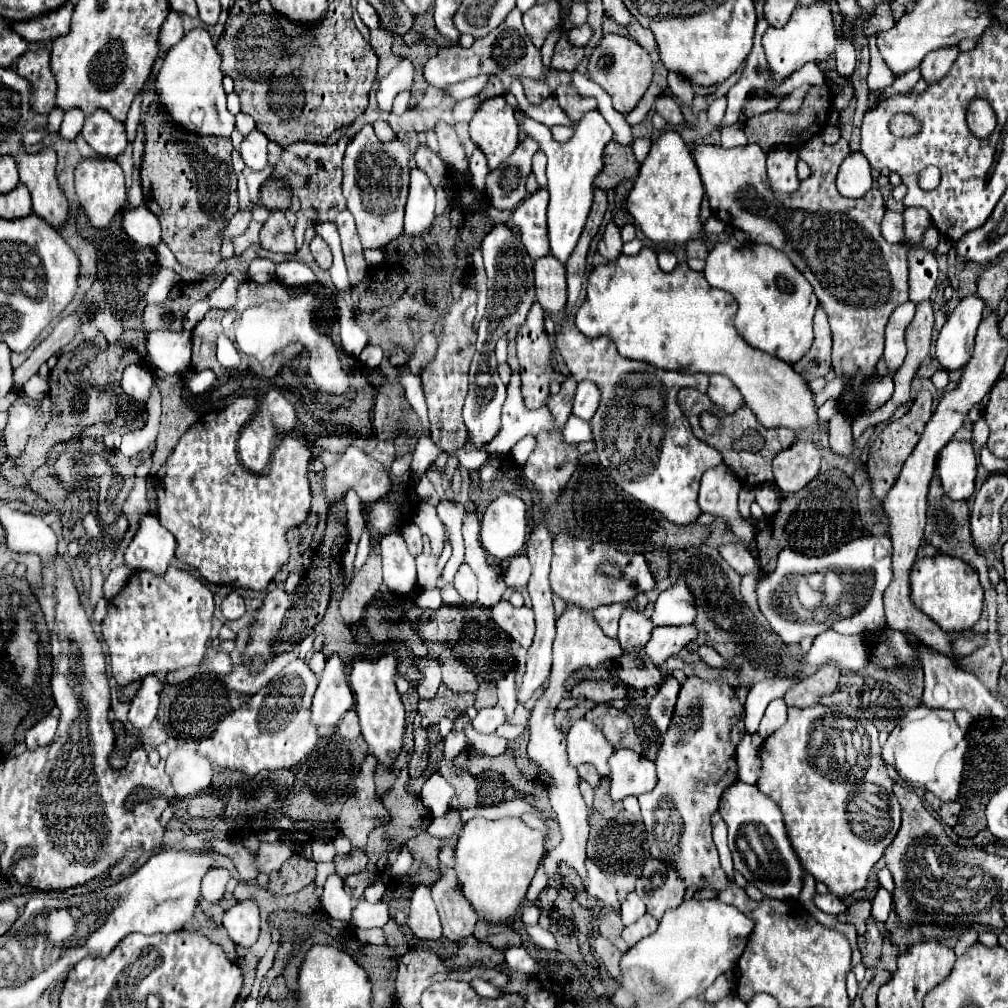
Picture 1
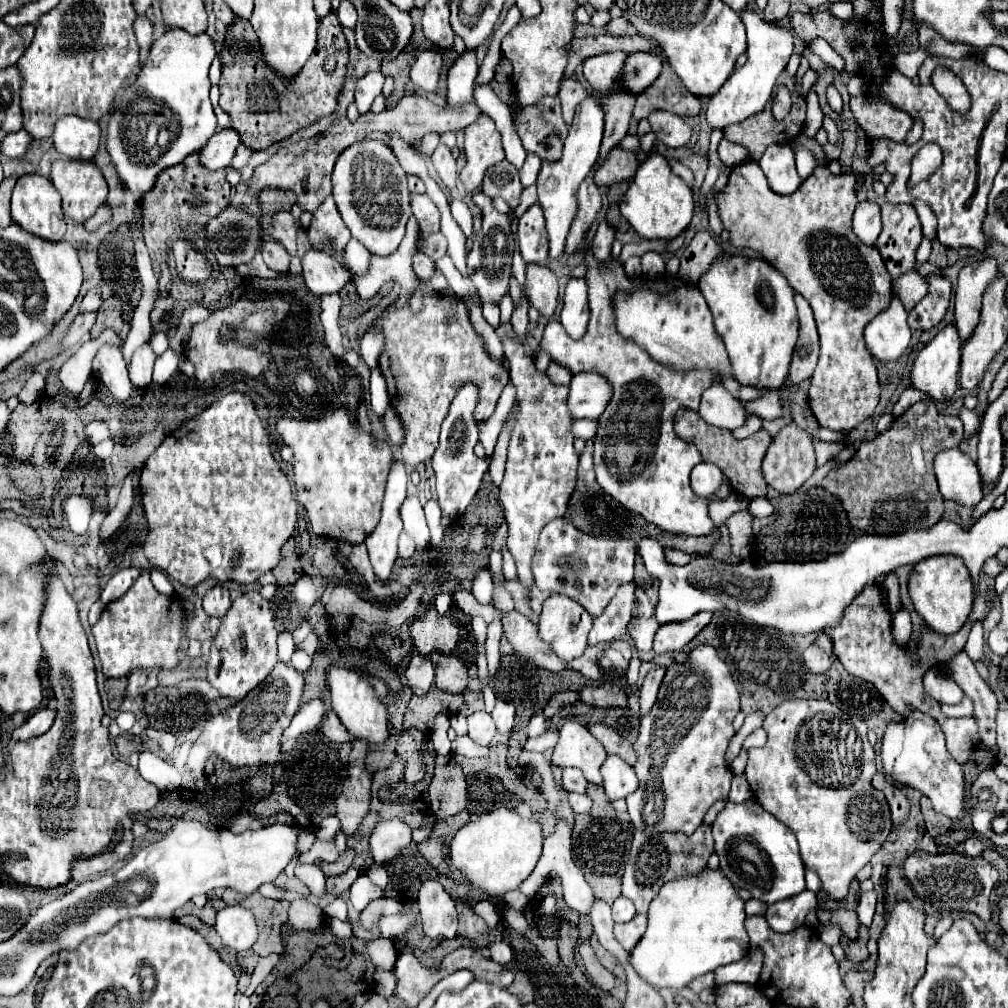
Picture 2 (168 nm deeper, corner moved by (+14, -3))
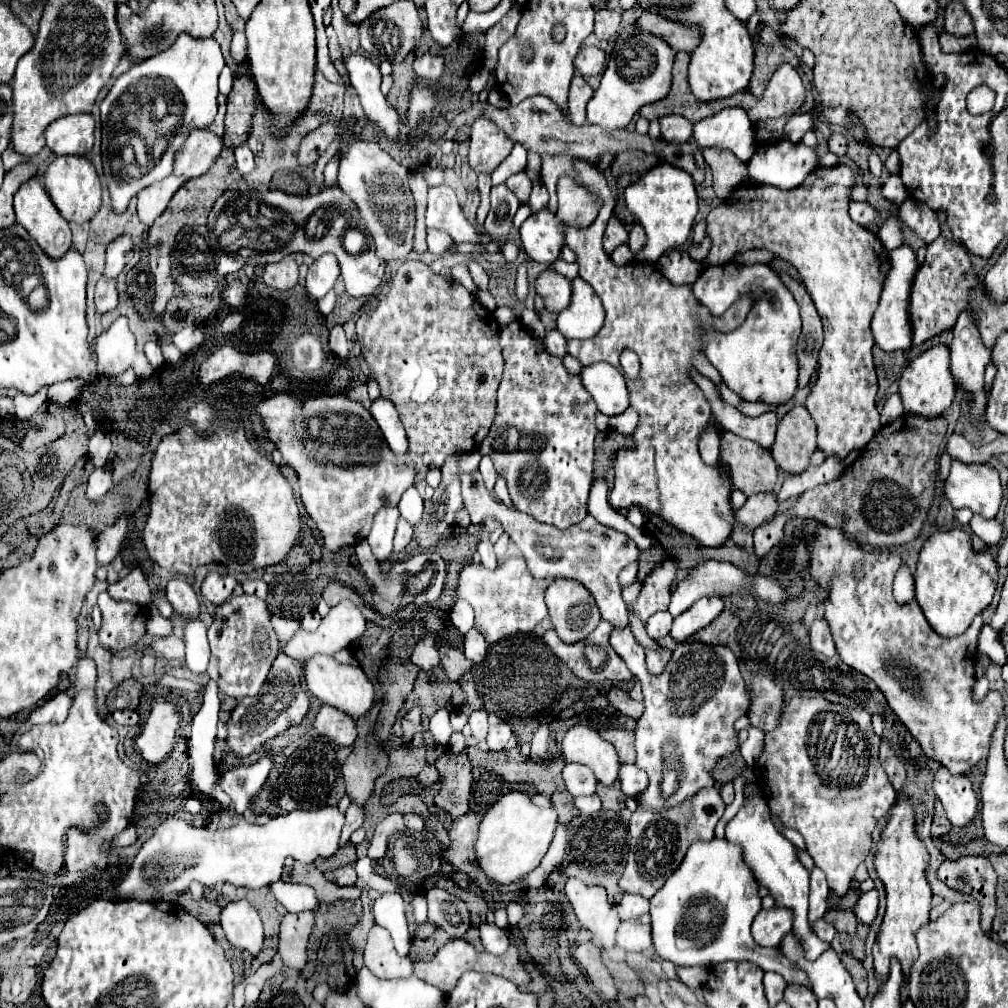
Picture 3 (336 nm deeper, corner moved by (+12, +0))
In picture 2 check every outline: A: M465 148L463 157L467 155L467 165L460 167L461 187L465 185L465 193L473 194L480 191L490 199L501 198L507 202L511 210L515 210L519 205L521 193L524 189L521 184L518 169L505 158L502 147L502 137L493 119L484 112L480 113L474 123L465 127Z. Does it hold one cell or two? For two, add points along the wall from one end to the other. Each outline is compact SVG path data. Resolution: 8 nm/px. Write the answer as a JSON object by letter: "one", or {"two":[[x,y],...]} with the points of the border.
{"A":{"two":[[504,158],[492,164],[485,171],[478,188],[479,190]]}}

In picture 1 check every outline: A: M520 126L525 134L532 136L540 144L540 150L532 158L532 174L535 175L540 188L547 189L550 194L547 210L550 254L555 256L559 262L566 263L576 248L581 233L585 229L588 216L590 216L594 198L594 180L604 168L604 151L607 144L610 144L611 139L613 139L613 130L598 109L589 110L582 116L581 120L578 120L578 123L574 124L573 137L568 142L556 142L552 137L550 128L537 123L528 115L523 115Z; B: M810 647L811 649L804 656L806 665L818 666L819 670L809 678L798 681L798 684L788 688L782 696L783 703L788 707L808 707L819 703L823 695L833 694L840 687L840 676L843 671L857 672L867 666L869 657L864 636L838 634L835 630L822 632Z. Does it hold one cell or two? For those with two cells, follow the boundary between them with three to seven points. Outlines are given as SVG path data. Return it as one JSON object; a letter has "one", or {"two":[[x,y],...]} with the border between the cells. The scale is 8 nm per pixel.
{"A":{"two":[[540,150],[545,154],[546,158],[545,178],[547,188]]},"B":{"two":[[819,667],[826,661],[834,661],[843,670]]}}

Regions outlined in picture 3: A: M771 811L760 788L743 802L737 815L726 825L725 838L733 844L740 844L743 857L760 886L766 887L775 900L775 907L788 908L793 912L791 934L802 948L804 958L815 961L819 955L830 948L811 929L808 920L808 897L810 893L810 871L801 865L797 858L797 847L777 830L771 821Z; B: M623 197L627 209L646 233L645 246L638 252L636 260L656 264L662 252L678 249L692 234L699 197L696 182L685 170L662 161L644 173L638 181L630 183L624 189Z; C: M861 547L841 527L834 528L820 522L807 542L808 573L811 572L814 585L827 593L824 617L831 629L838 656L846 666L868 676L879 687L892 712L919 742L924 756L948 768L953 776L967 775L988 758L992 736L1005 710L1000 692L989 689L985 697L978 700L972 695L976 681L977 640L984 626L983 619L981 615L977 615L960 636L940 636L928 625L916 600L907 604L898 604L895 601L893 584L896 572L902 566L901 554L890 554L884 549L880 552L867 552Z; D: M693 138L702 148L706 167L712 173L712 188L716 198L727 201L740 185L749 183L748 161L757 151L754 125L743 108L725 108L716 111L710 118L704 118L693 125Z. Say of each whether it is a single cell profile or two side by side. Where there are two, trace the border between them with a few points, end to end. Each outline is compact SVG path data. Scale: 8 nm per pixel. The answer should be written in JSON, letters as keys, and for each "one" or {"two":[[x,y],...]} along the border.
{"A":"one","B":"one","C":"one","D":{"two":[[702,149],[712,147],[719,150],[728,150],[738,159],[747,163]]}}

